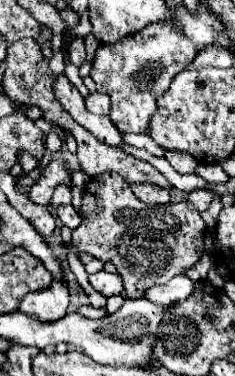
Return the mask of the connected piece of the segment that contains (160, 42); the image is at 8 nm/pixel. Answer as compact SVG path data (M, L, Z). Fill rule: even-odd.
M154 22L136 34L128 34L114 44L102 44L92 64L92 80L98 92L110 96L110 120L120 132L144 134L152 112L156 112L156 96L168 90L172 78L182 72L198 50L192 40L172 22Z

